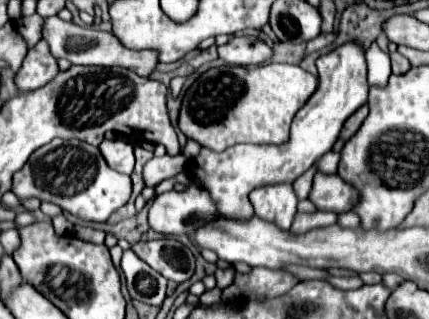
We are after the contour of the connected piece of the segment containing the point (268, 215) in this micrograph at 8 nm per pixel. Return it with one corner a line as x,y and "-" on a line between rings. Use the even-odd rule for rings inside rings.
290,183
258,187
250,193
254,215
266,221
274,221
280,229
290,229
296,213
296,193

